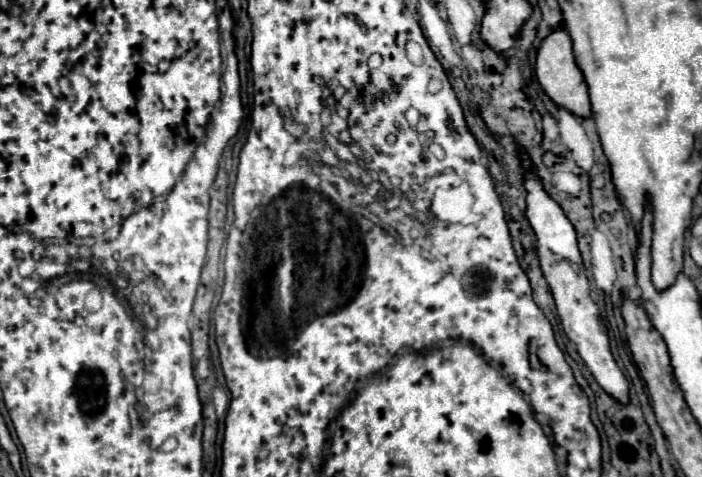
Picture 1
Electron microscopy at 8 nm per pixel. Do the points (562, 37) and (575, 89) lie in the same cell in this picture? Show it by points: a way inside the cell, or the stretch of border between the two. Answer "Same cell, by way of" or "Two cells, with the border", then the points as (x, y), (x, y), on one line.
Same cell, by way of (567, 63)

